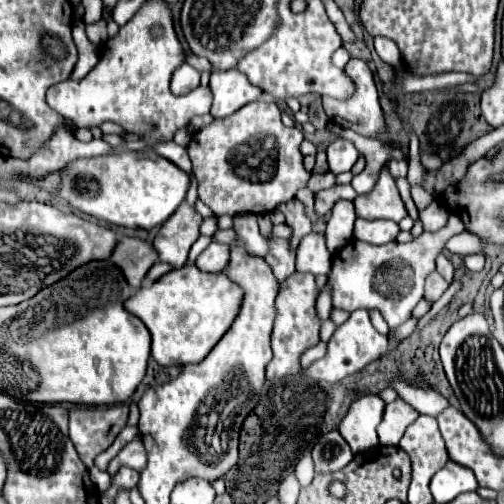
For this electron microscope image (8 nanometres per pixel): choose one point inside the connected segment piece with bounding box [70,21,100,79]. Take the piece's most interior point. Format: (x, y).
(88, 56)

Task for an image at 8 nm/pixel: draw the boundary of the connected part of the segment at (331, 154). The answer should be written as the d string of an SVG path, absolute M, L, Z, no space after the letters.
M336 139L328 145L326 149L326 155L328 155L328 169L330 173L338 175L338 173L344 173L344 171L350 171L352 165L358 161L360 153L356 151L356 147L352 145L352 141L348 139Z

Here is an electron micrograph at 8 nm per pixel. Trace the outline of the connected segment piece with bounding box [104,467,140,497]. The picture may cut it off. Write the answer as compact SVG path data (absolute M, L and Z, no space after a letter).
M120 467L120 469L118 469L118 473L116 473L116 477L114 477L114 481L112 481L112 487L110 487L110 489L108 489L104 495L116 497L118 487L132 489L132 487L138 483L138 477L140 477L140 473L138 473L138 471L130 469L130 467Z

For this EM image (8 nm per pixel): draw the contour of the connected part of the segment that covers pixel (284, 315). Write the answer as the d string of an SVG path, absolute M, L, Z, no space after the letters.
M294 273L282 281L280 293L276 297L276 321L272 331L272 351L274 359L266 367L266 377L284 377L288 373L298 373L300 357L308 347L314 347L320 341L320 319L316 315L316 297L318 287L312 273Z

